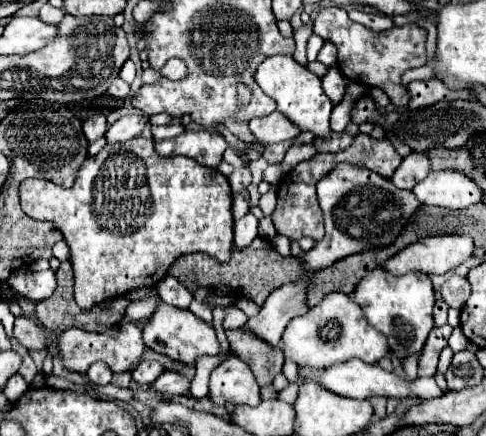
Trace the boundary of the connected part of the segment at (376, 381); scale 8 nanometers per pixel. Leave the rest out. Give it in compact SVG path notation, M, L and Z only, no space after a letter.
M353 358L353 360L347 360L343 364L327 368L317 382L323 384L323 388L327 388L335 394L341 394L341 396L349 396L349 398L385 396L385 398L419 398L419 400L427 400L427 398L439 398L443 394L443 390L435 384L433 378L403 380L397 374L383 370L379 364L365 364L359 358Z

